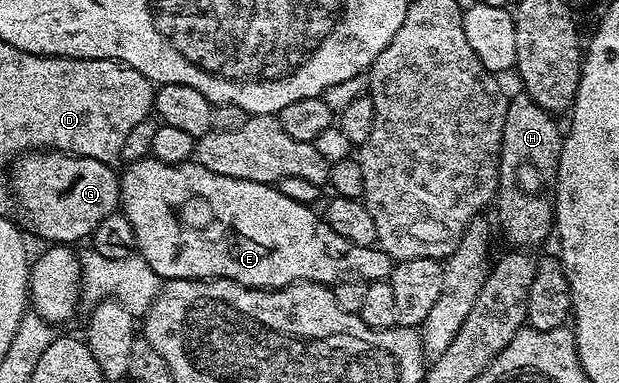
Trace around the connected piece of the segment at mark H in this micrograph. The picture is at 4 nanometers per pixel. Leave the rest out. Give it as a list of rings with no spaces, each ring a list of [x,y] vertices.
[[[526,94],[512,95],[507,102],[505,110],[505,130],[501,138],[501,154],[499,155],[499,190],[497,193],[497,205],[499,204],[499,224],[503,227],[503,232],[512,240],[512,245],[518,246],[523,250],[534,249],[534,244],[539,244],[547,235],[552,235],[553,225],[555,223],[555,202],[553,199],[553,185],[557,178],[557,170],[559,169],[559,159],[561,158],[561,146],[563,145],[564,133],[559,132],[559,124],[552,113],[545,111],[541,106],[537,106],[537,102],[533,102],[533,98],[529,98]]]

